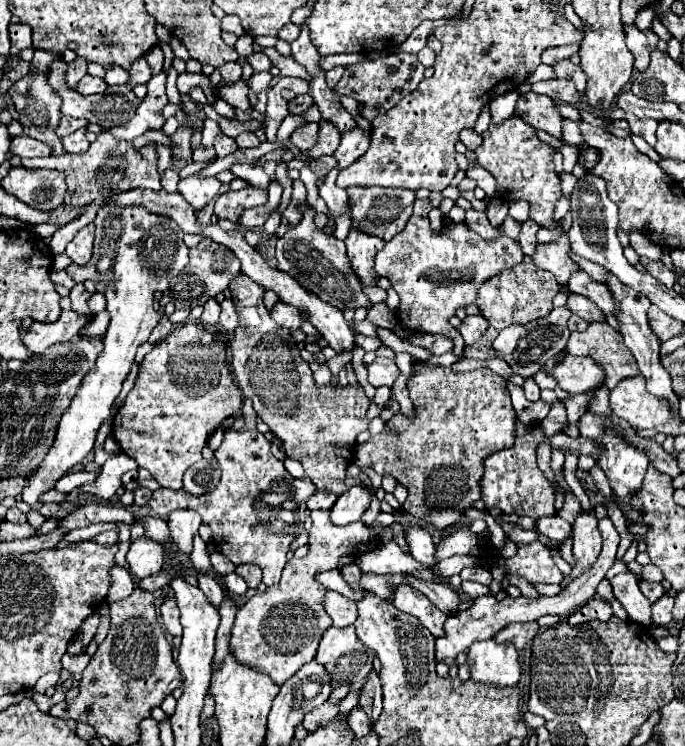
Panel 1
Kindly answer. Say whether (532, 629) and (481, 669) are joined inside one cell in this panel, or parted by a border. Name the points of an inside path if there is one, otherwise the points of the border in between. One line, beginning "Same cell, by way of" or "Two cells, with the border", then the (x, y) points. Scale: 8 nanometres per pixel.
Two cells, with the border (494, 638), (498, 643), (505, 643), (506, 641), (510, 641), (510, 643), (513, 643), (514, 647), (516, 647), (516, 649), (520, 651)

